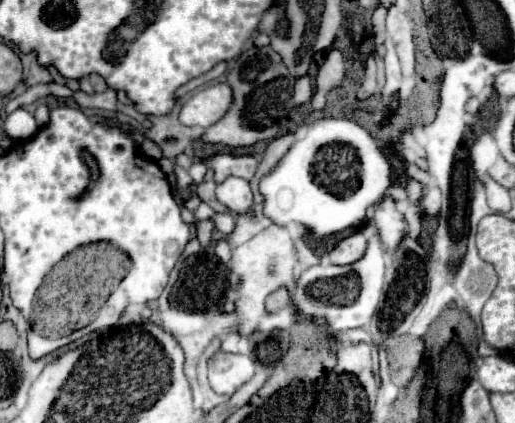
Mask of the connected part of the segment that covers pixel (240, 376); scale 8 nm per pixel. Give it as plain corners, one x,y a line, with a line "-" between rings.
217,352
209,360
209,382
217,394
231,396
241,384
249,382
253,374
255,368
249,356

